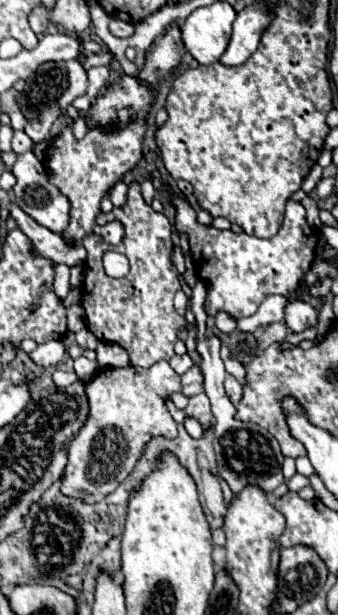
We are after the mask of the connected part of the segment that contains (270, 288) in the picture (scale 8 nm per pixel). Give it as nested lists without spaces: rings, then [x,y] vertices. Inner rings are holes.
[[[172,197],[170,203],[176,209],[174,225],[178,233],[188,237],[196,277],[208,287],[204,301],[208,315],[216,315],[220,311],[234,319],[254,315],[268,295],[292,293],[316,255],[314,251],[318,245],[318,229],[306,223],[306,209],[302,203],[296,205],[292,199],[286,205],[284,227],[270,239],[234,231],[218,231],[212,225],[202,225],[196,219],[196,209],[184,197]]]

